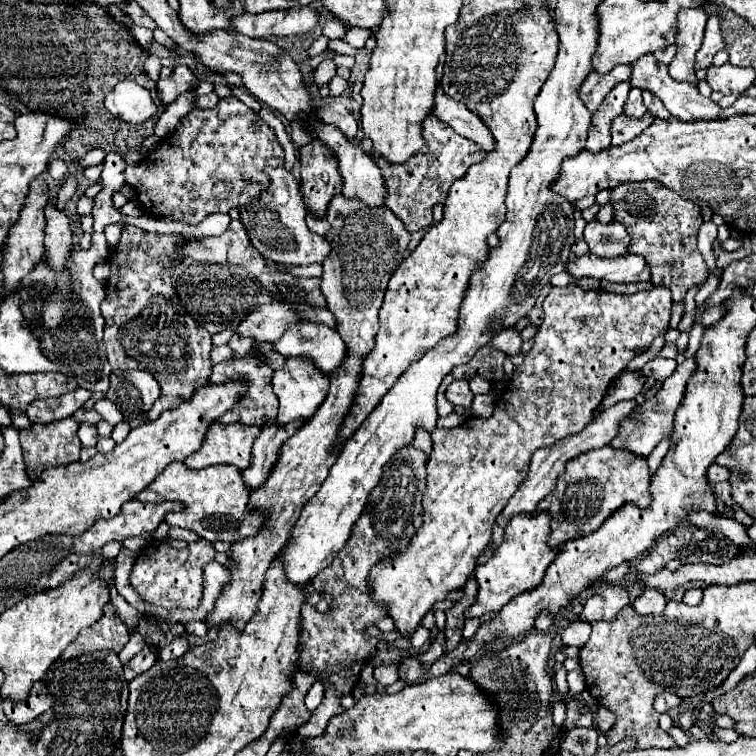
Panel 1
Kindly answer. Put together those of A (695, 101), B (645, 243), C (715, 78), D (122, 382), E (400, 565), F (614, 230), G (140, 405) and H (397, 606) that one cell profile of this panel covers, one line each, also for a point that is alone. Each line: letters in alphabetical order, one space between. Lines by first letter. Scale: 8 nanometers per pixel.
A
B
C
D G
E H
F

